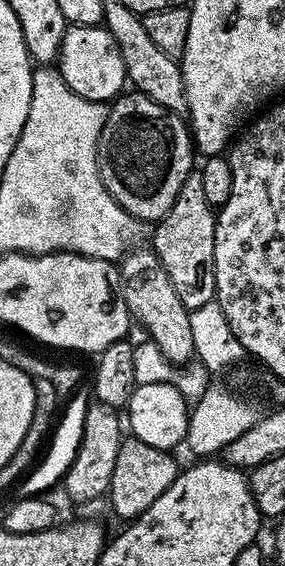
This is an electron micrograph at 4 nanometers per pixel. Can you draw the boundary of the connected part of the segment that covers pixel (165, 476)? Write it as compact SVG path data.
M136 438L122 439L118 458L111 473L107 499L113 512L121 522L132 522L152 506L159 494L169 492L177 483L179 465L173 454L160 452L158 448L147 446L147 442Z

